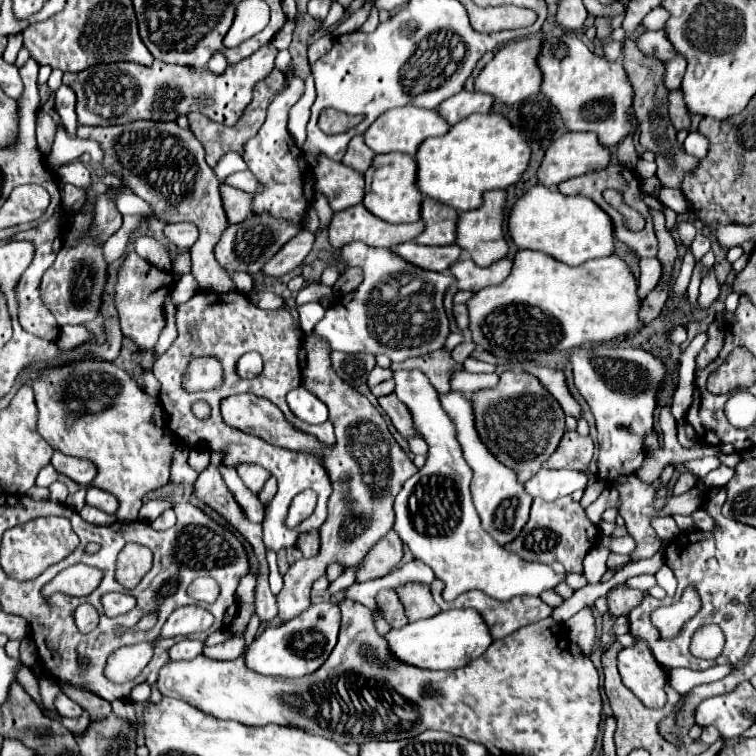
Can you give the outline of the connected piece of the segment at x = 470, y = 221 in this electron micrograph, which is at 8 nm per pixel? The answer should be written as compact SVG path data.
M491 191L483 193L483 205L477 209L471 209L467 213L459 213L457 219L457 239L455 243L479 265L487 267L507 255L507 243L501 233L501 221L503 221L503 205L505 205L505 191Z

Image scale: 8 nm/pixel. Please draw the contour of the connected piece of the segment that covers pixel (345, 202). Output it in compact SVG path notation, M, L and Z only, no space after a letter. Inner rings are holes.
M319 157L319 165L315 167L315 191L327 197L329 207L333 211L343 211L361 203L363 199L363 175L351 171L343 163L327 161L327 157Z

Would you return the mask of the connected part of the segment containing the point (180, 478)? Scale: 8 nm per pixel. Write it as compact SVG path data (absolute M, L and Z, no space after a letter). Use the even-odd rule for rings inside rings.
M179 445L177 451L175 451L175 457L173 457L173 463L171 463L171 477L169 477L169 483L173 485L191 485L195 483L195 477L197 473L187 465L187 447L185 445Z

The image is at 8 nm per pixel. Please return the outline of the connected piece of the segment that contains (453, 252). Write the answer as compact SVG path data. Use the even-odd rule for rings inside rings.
M401 243L393 249L401 259L407 263L427 269L427 271L447 271L451 261L461 257L461 249L457 245L443 245L443 247L421 247L417 243Z

